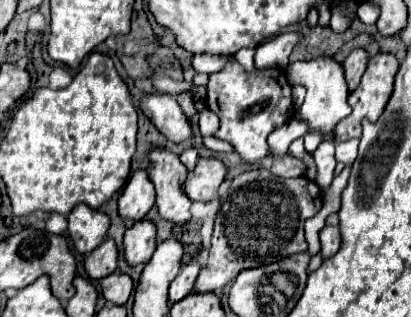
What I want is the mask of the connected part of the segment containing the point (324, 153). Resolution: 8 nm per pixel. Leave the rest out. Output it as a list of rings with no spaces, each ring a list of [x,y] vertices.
[[[322,142],[312,156],[314,156],[316,168],[318,168],[316,184],[320,188],[328,188],[332,184],[334,166],[336,166],[336,160],[334,160],[334,144],[332,142]]]

